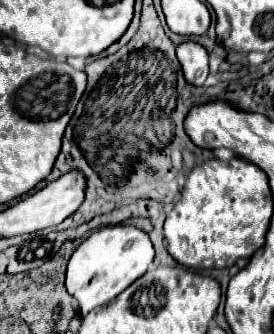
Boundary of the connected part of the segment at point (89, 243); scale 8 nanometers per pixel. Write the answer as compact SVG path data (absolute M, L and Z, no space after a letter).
M107 226L93 232L81 242L73 252L67 266L67 292L79 302L81 314L89 314L93 308L99 308L111 302L137 278L141 278L149 264L153 262L155 250L149 236L135 226Z

